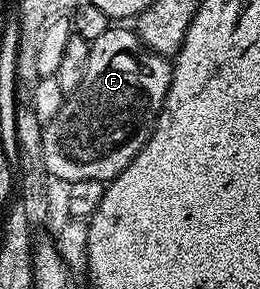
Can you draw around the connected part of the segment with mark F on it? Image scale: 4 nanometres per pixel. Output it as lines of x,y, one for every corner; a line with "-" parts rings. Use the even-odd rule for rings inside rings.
105,30
92,39
87,60
87,72
76,92
68,95
59,112
42,129
42,154
45,173
69,182
99,181
108,184
120,176
123,168
135,160
135,156
153,135
153,125
161,109
173,79
170,59
148,50
136,33
129,30

